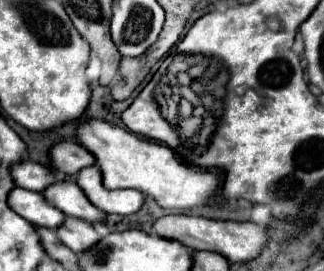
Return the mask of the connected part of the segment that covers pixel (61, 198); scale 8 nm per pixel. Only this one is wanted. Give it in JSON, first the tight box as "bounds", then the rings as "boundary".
{"bounds":[42,181,106,221],"boundary":[[[56,181],[50,187],[46,187],[46,191],[42,191],[42,195],[46,197],[46,201],[50,205],[54,205],[56,209],[60,209],[66,215],[84,219],[84,221],[102,221],[106,217],[106,213],[98,211],[88,199],[86,195],[82,195],[82,189],[74,183],[74,181]]]}

